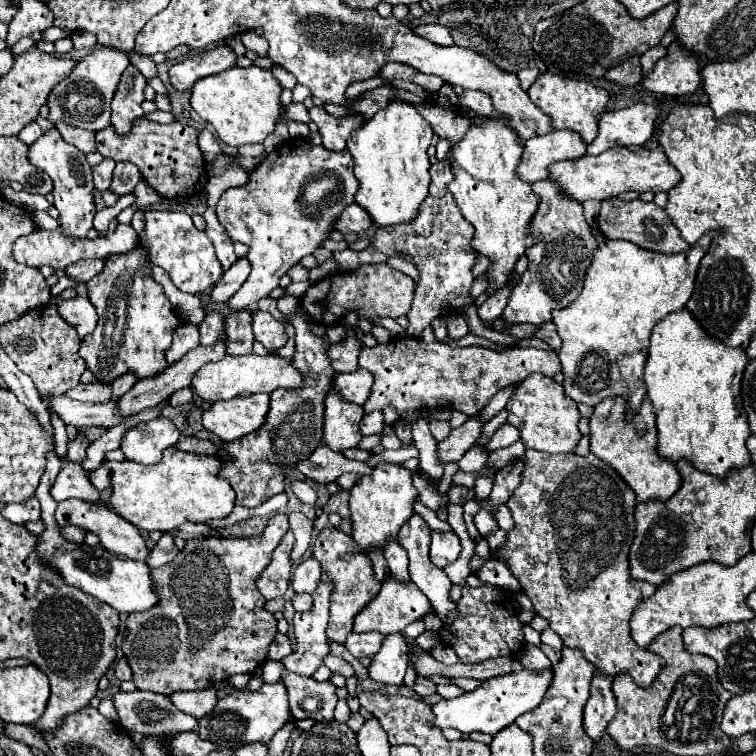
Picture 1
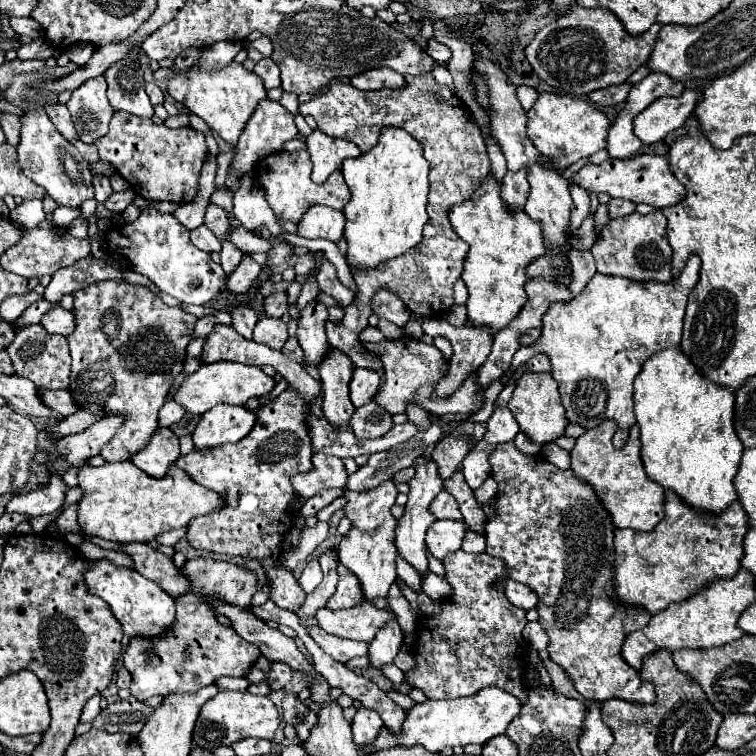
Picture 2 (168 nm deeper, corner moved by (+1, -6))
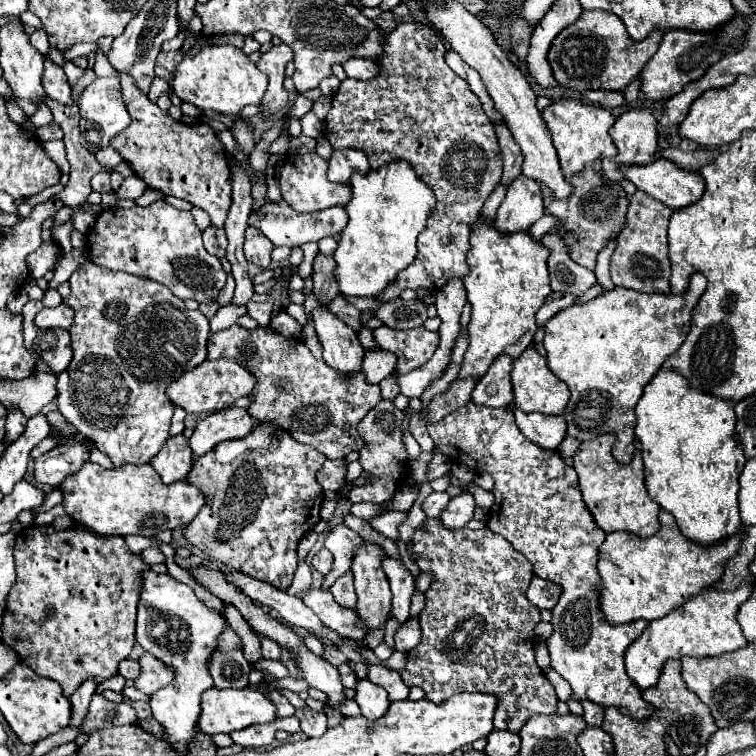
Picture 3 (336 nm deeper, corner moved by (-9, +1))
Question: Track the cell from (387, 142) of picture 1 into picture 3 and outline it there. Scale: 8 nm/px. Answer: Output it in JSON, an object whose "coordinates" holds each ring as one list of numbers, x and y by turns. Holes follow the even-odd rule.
{"coordinates":[[391,162,379,170,371,170,367,176,353,174,351,178,351,190,353,198,345,206,349,222,345,230,341,232,341,238,337,242,337,250,333,254,337,266,335,266,335,280,341,296,365,296,365,298,377,298,377,294,383,294,383,290,395,282,397,274,407,268,409,262,415,260,417,248,417,236,425,230,425,222,435,206,435,194,423,184,417,174,411,170,407,162]]}

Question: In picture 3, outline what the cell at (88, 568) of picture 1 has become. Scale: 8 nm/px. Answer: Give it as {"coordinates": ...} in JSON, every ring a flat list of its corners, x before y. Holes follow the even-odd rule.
{"coordinates":[[153,570,143,572,143,592,137,612,135,640,143,650,151,652,155,658,175,670,175,678,165,688,151,694,149,704,153,718,165,730,165,740,179,754,187,754,189,742,195,736,201,694,213,686,207,660,217,650,217,638,225,630,225,624,225,616,215,608,207,608,187,584,177,582,169,574,155,574]]}

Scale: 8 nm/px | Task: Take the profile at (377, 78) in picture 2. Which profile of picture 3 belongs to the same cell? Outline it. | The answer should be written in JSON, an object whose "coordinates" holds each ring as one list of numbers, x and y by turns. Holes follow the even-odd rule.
{"coordinates":[[351,58,347,64,343,64,343,70,347,78,357,78,357,80,369,80,379,74,379,66,375,60,369,58]]}

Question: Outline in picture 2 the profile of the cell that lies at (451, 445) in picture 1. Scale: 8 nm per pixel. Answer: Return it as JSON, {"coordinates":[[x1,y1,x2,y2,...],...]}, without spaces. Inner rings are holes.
{"coordinates":[[427,461,423,465,415,465,417,473,415,477,409,481,409,501,405,505,405,515,399,519,397,525,397,551,399,555,421,575,425,577,429,573,429,559,427,559,427,545,425,545,425,533,429,529,429,525,433,525,437,519,433,517,433,513,429,513,429,505,435,499,435,495,439,491,443,491,443,479,439,477,439,465,435,461]]}

